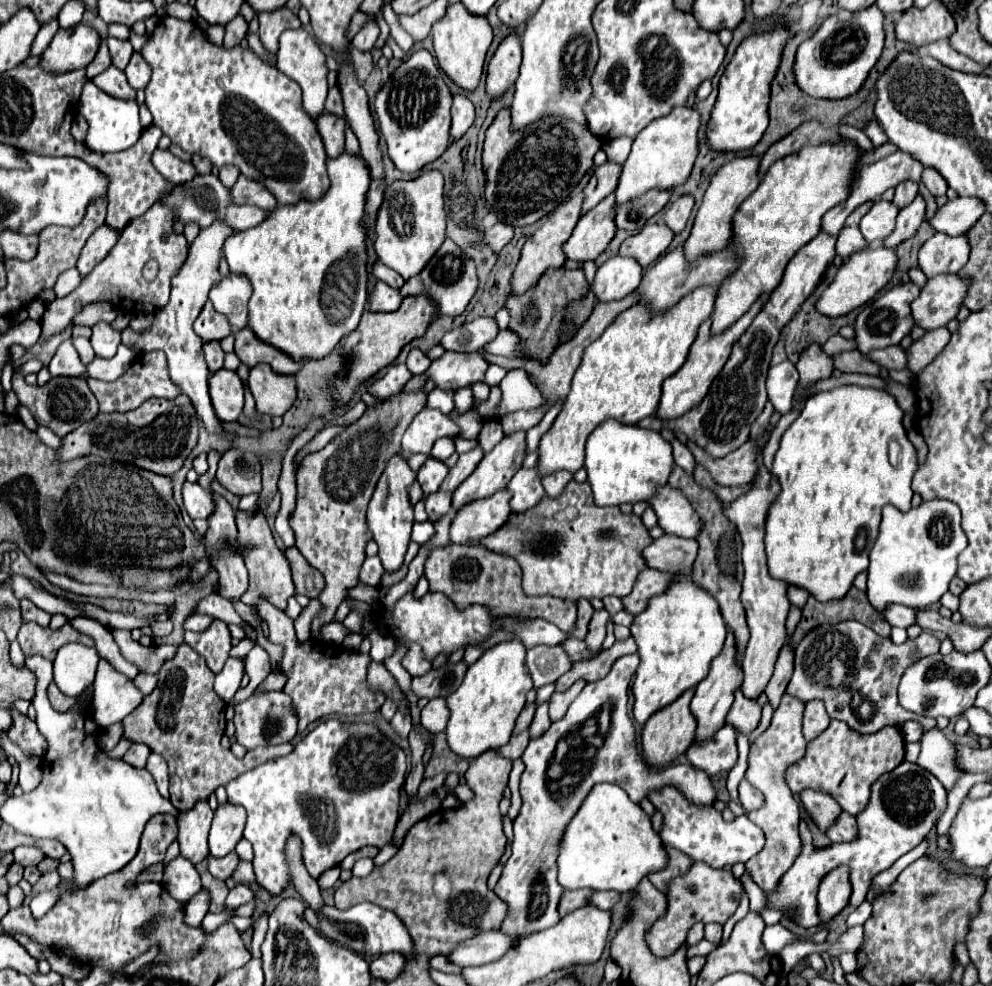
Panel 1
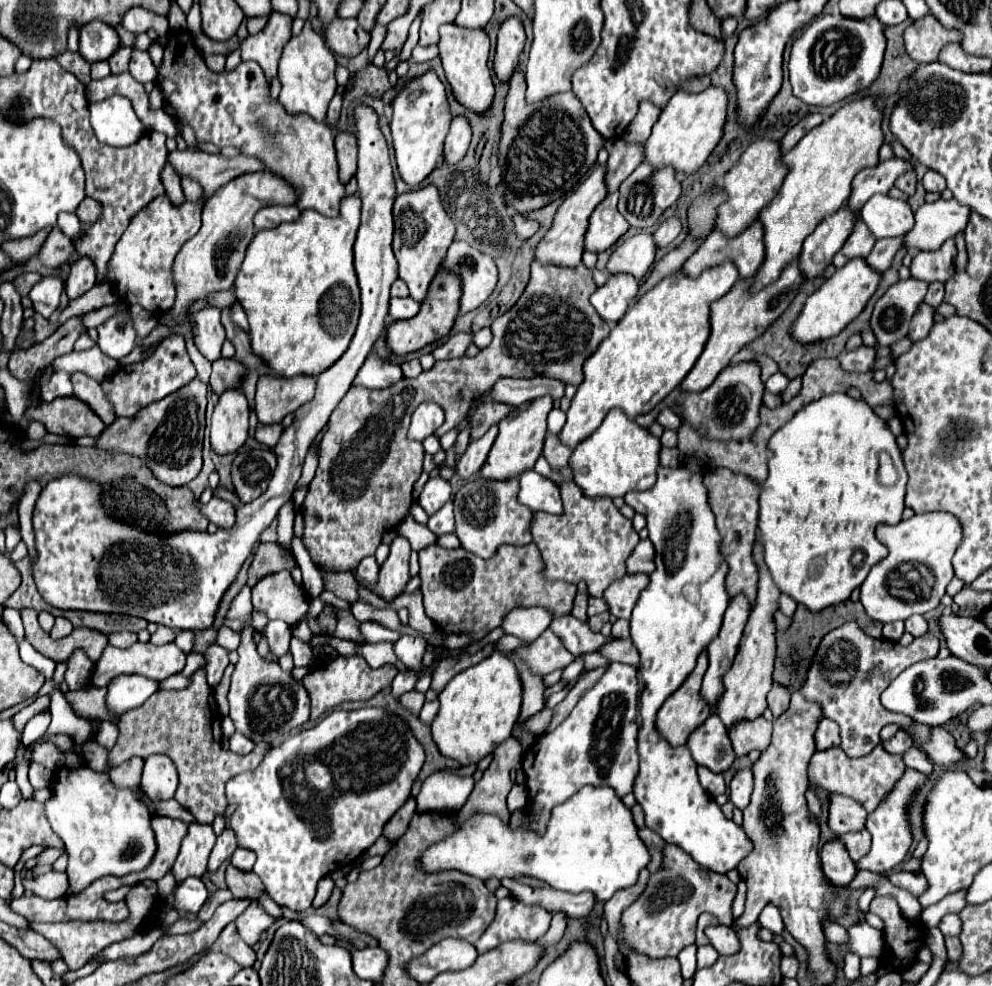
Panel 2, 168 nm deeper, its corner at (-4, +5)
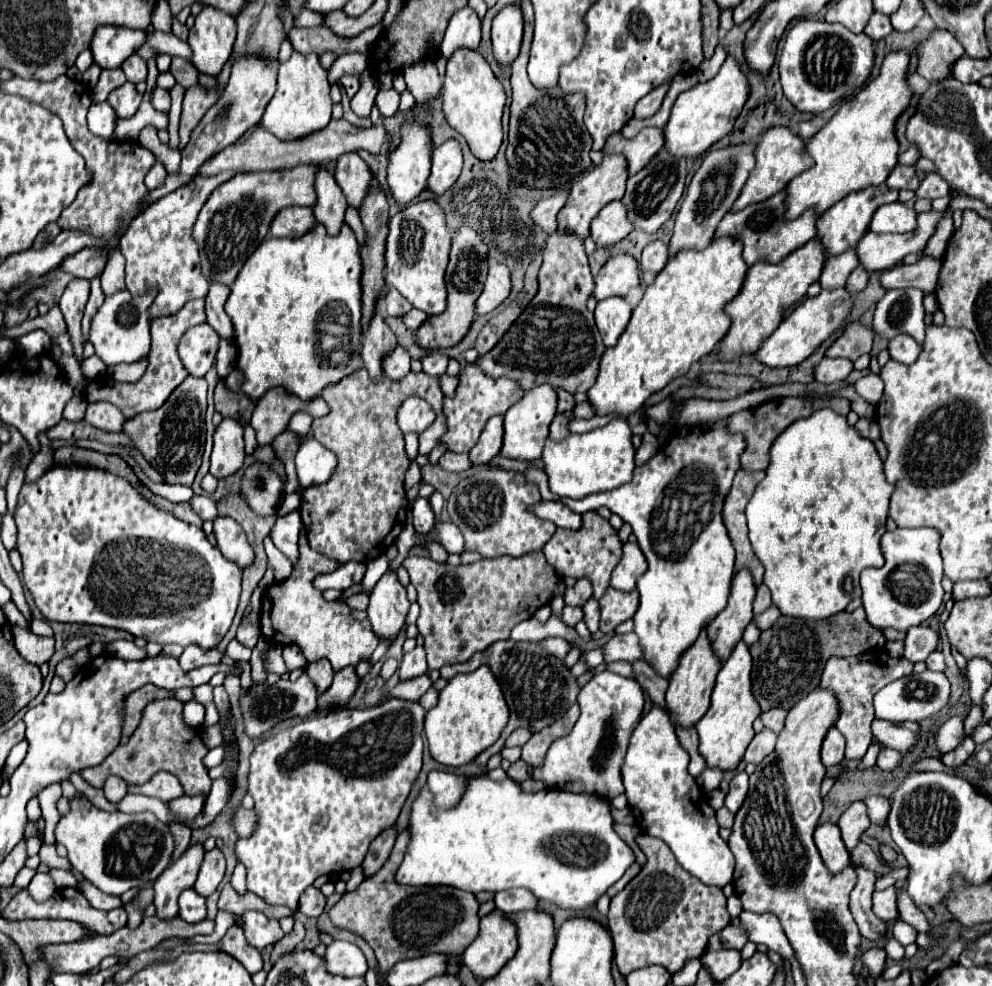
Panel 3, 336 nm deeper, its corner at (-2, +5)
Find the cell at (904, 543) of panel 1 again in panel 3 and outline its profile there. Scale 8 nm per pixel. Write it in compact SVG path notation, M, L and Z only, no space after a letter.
M931 527L895 529L883 535L881 547L885 565L879 569L865 569L861 573L863 609L867 621L877 629L893 627L907 631L933 617L943 601L943 557L939 557L939 531Z

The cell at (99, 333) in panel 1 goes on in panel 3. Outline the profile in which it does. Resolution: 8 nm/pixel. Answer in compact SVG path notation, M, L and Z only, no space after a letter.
M127 289L105 297L105 303L99 307L97 315L91 323L89 341L95 345L95 355L105 361L105 365L117 365L117 363L133 363L139 361L143 355L151 349L151 335L149 335L149 305L153 303L155 289L151 289L143 297L133 297Z

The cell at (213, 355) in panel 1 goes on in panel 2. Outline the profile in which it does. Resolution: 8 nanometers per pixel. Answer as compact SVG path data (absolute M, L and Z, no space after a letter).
M217 359L217 363L213 363L213 373L209 381L211 391L221 395L221 391L225 393L227 389L241 389L241 381L247 373L249 369L235 359Z

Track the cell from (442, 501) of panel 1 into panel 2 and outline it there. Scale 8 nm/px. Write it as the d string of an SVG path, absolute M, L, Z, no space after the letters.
M447 501L441 511L437 511L433 517L429 517L427 527L435 535L445 535L445 533L455 533L455 519L453 519L453 503Z

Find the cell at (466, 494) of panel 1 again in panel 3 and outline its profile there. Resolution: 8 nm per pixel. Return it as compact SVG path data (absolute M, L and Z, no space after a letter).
M539 385L531 391L527 391L521 401L517 401L507 413L505 413L505 435L503 435L503 447L499 451L501 457L511 459L539 459L543 453L543 443L549 437L549 423L557 413L557 393L553 387Z

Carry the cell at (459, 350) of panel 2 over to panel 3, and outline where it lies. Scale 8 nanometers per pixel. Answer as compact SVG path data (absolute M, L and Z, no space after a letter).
M433 351L433 353L425 355L421 359L421 363L423 363L423 371L425 373L429 373L429 375L443 375L445 369L447 369L447 363L449 363L449 355Z

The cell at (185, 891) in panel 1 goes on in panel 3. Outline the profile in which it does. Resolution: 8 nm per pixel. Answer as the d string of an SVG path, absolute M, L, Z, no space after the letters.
M193 887L181 893L181 897L179 897L179 915L187 923L197 923L197 921L205 919L205 915L207 915L205 899L199 897L199 895L195 895Z

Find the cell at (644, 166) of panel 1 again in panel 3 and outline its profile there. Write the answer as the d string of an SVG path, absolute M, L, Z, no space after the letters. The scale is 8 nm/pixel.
M727 57L725 63L721 65L719 73L711 81L699 83L693 89L679 93L679 97L671 109L671 117L669 117L667 125L663 127L663 139L665 139L663 149L675 159L699 157L713 143L723 139L733 129L733 123L735 123L737 115L741 113L747 95L749 95L749 85L747 85L745 75L739 71L735 59Z

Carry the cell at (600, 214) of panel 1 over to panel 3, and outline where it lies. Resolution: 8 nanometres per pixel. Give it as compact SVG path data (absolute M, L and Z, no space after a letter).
M621 201L607 203L599 217L591 223L591 239L597 247L613 247L633 231L631 221L627 221L625 205Z

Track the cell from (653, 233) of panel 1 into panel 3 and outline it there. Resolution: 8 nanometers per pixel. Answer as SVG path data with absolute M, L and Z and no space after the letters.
M617 255L611 257L599 275L595 277L595 291L593 297L597 301L607 299L611 295L625 297L631 287L637 287L641 279L639 261L631 259L631 255Z

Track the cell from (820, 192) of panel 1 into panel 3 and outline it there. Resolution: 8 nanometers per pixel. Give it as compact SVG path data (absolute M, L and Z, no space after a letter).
M889 53L883 61L877 79L869 81L861 91L845 101L841 109L805 143L805 153L815 165L785 187L785 213L783 219L797 219L803 211L813 209L817 215L825 213L835 201L841 201L851 191L861 191L869 185L881 185L897 165L899 143L895 139L895 119L911 101L911 91L905 81L909 53Z

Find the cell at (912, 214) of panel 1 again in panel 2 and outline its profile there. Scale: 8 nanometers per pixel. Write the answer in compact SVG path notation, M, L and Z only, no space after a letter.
M877 239L873 251L865 259L873 271L885 273L893 261L893 255L897 253L897 239Z

